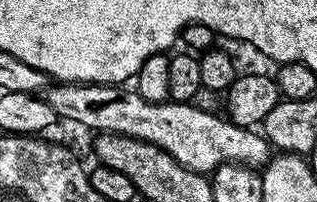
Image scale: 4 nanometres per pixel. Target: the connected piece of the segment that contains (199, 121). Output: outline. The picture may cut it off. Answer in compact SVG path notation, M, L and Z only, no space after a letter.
M62 81L45 86L42 97L46 104L50 104L50 108L54 108L57 119L64 121L65 118L96 134L121 134L149 142L174 156L178 164L198 174L207 175L227 162L260 168L270 157L270 143L263 133L234 124L220 114L202 112L194 108L191 102L151 102L142 100L134 88L125 88L120 84Z

